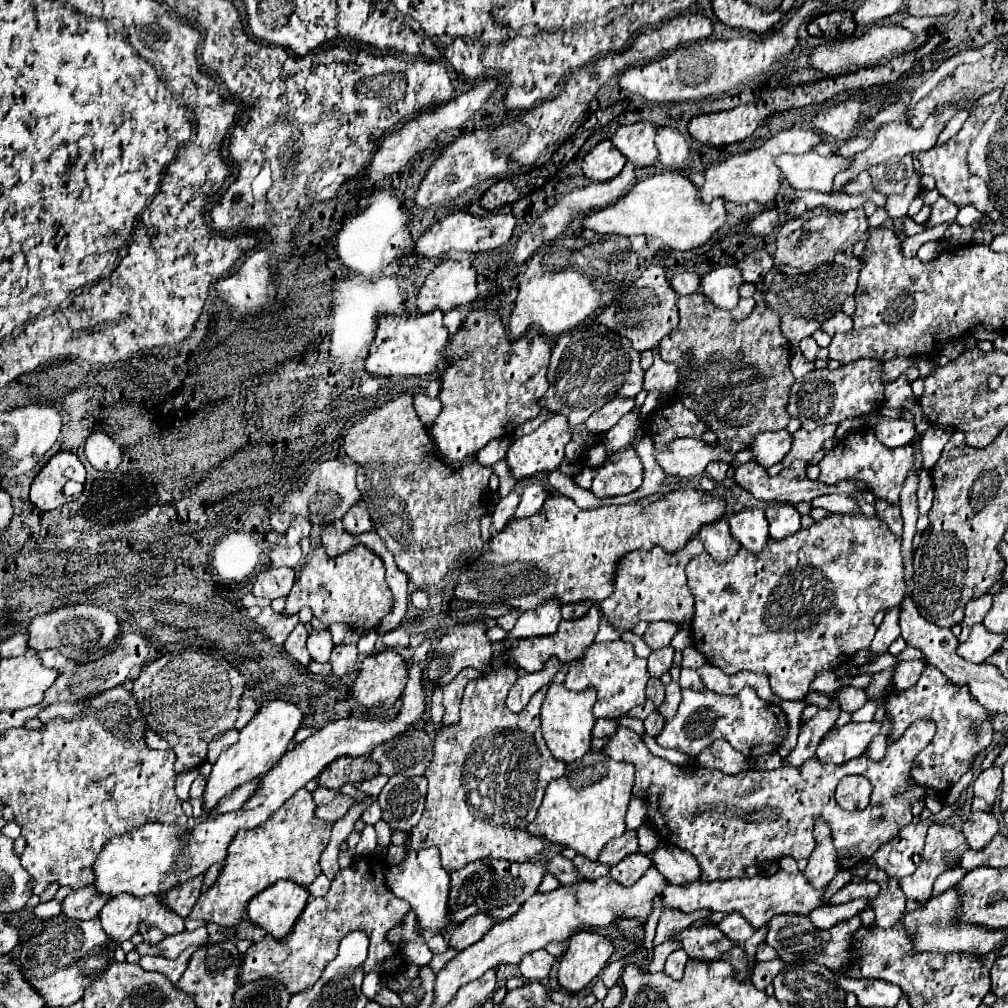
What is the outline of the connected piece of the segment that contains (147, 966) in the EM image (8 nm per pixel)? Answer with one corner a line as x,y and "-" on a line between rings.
188,947
188,949
184,949
182,953
180,953
180,957
178,959
164,959
164,957
140,957
140,961
138,961
138,965
144,969
144,971
158,971
158,973
164,973
172,983
176,983
180,977
182,977
182,973
186,971
186,967
188,967
188,959
192,957
192,953
196,951
198,947

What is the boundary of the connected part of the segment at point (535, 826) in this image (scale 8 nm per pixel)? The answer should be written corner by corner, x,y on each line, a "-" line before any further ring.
590,751
584,759
568,763
564,775
550,783
536,819
528,825
528,831
530,835
570,847
590,861
596,861
602,847
626,831
624,817
632,797
632,785
632,765
612,761
602,751

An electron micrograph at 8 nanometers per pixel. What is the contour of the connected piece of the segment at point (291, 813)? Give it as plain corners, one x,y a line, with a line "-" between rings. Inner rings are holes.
300,789
290,801
286,801
276,813
272,813
256,829
240,829
232,843
228,845
226,863
212,887
204,889
196,905
192,907
190,919
202,919
206,923
216,923
226,929
234,929
248,907
248,901
256,897
266,887
280,879
298,881
298,885
308,887
320,873
320,855
330,841
332,823
320,821
316,815
316,803
310,791

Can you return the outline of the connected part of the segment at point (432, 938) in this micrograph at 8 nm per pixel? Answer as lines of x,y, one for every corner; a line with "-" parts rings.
426,931
424,937
426,937
426,945
430,947
432,953
444,953
448,949
448,937
444,937
442,933

